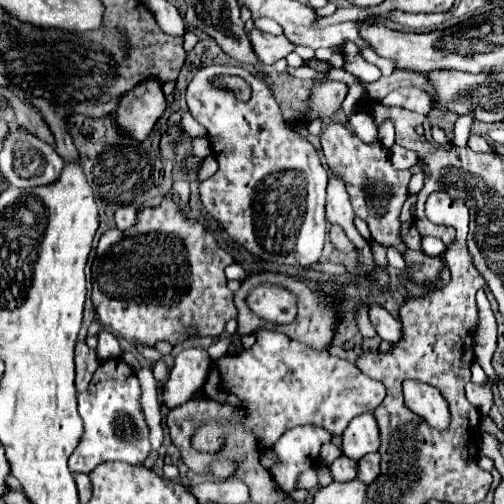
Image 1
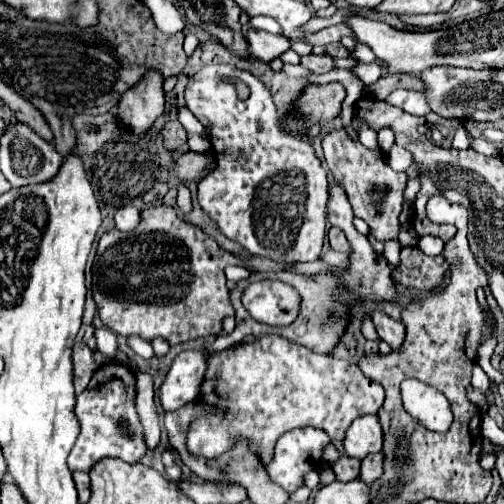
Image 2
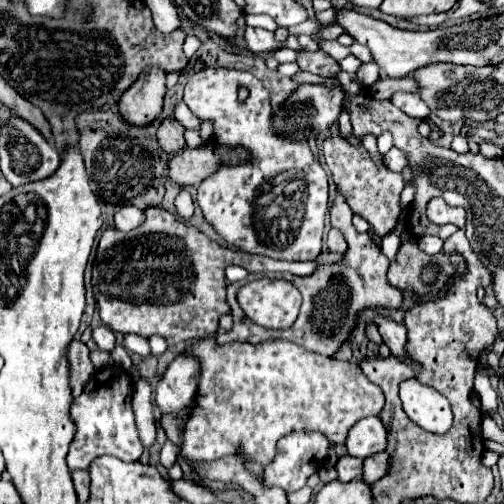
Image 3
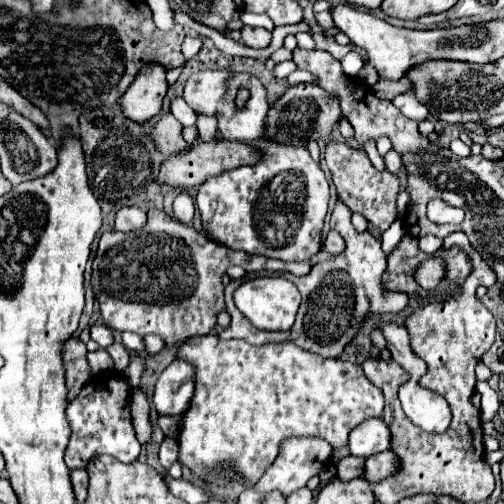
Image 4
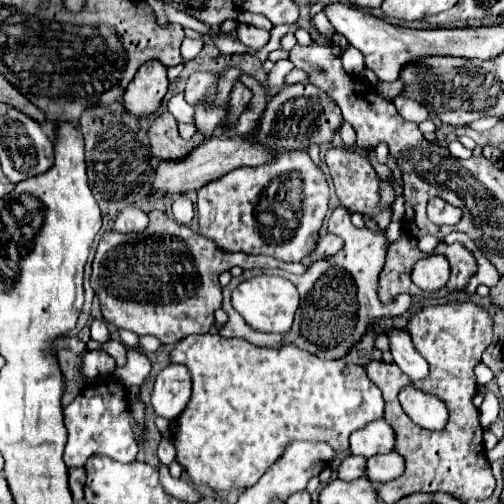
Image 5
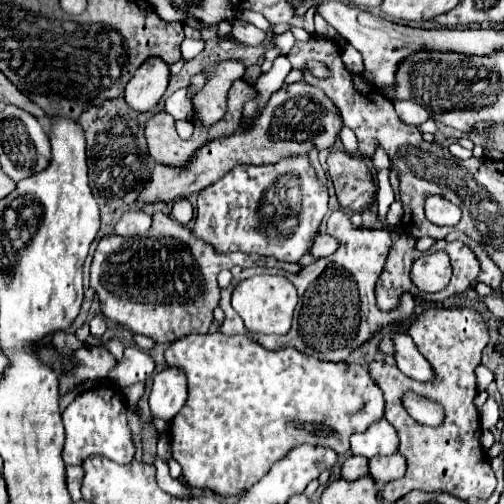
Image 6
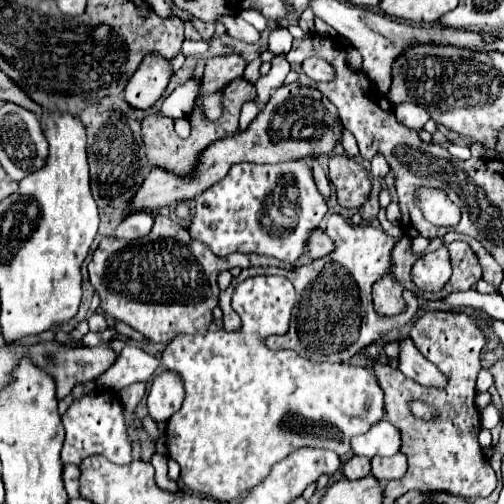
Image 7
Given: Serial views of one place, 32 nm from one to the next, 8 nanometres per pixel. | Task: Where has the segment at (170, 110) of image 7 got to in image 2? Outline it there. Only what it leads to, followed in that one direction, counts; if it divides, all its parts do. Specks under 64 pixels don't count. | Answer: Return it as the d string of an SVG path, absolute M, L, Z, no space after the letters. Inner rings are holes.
M180 108L178 120L180 120L180 124L186 128L188 134L204 134L204 126L188 112L188 108Z

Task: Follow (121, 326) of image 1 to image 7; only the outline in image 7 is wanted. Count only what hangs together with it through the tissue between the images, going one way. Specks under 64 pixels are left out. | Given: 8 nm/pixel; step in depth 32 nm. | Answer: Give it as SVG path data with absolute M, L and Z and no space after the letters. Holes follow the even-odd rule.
M156 214L152 232L140 240L120 240L112 236L102 238L88 266L88 272L90 284L100 294L100 306L110 318L128 324L152 342L168 344L178 334L206 334L212 322L212 310L218 306L220 290L216 276L226 268L226 258L216 256L206 244L192 240L188 230L176 220Z

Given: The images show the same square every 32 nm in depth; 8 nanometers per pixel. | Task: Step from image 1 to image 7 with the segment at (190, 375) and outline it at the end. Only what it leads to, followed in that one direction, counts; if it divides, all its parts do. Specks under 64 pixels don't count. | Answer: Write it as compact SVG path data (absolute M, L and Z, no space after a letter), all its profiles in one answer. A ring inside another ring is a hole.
M160 372L154 376L152 390L148 394L148 412L150 418L160 422L168 420L184 400L184 382L176 372Z

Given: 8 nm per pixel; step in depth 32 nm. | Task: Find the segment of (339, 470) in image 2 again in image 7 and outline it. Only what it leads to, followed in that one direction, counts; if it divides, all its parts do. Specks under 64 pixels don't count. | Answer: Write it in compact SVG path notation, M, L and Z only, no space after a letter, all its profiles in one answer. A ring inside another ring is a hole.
M352 456L344 466L342 466L344 478L346 480L358 480L362 476L370 474L370 458L364 456Z

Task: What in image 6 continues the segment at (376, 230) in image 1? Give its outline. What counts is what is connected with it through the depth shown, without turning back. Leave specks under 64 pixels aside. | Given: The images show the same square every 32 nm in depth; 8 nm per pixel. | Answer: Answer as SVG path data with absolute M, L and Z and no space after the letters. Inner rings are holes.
M332 150L328 154L328 172L342 208L362 212L376 202L374 168L364 156Z

